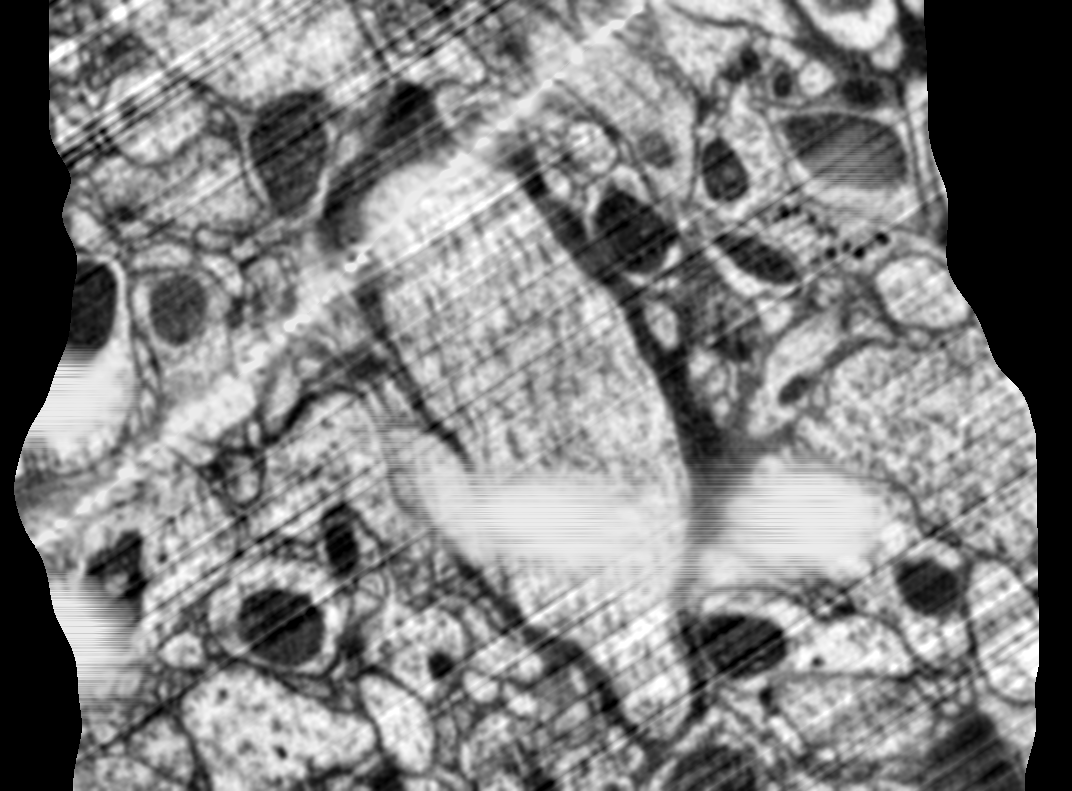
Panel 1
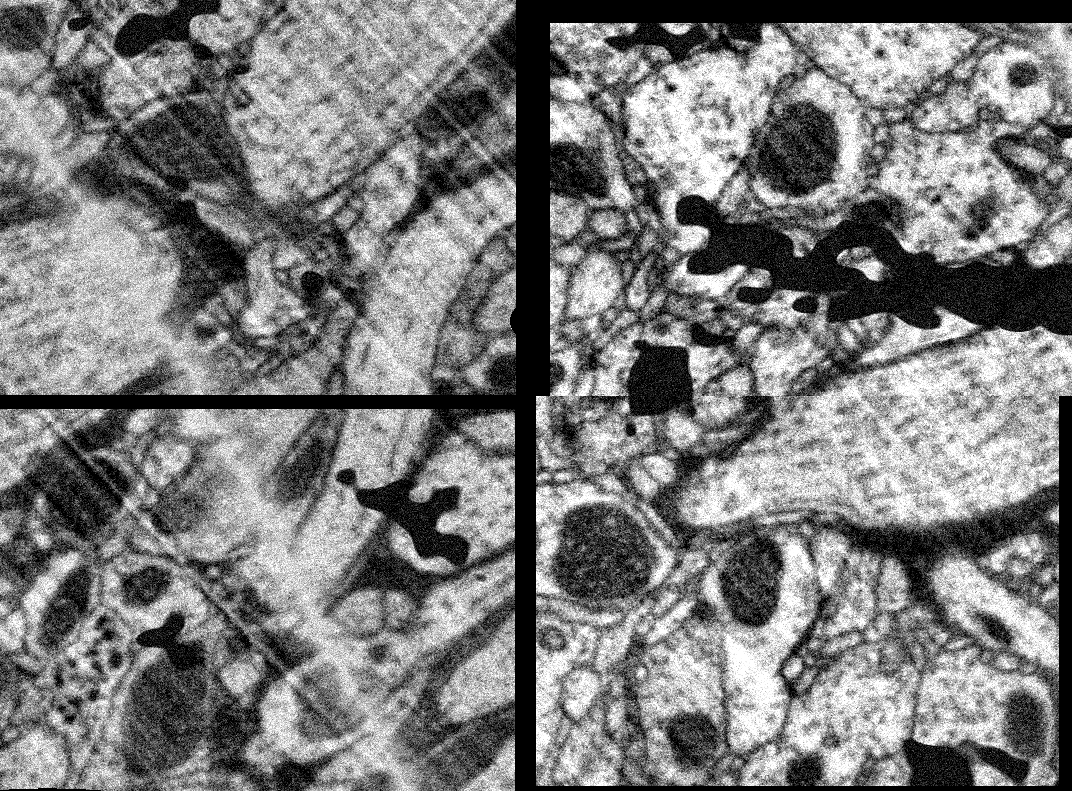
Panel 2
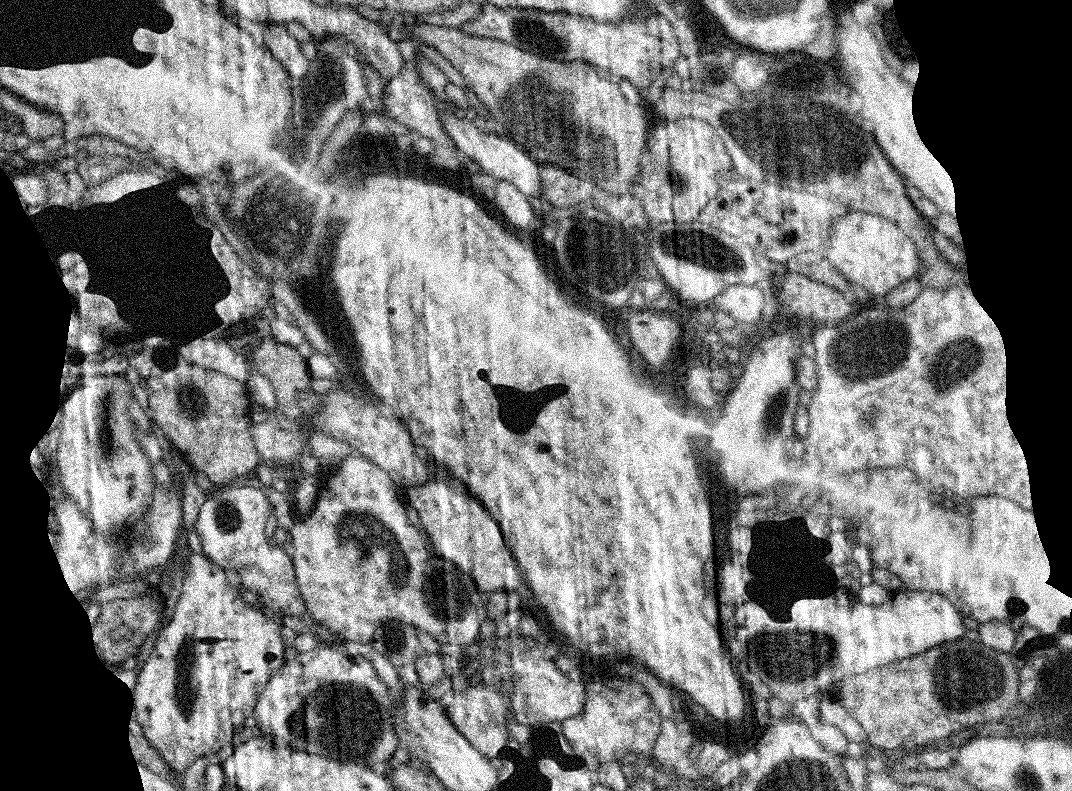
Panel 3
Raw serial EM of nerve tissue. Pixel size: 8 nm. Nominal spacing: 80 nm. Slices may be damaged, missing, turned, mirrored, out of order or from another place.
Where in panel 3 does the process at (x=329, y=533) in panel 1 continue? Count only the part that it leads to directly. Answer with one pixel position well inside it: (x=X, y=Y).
(x=401, y=642)

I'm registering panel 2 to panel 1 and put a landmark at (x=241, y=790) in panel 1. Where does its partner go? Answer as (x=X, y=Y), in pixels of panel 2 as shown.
(x=633, y=114)

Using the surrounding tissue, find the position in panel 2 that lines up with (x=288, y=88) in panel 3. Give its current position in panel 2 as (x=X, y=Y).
(x=304, y=190)

